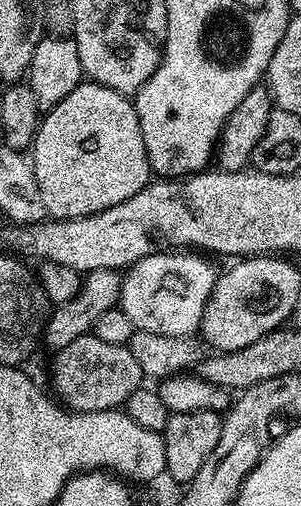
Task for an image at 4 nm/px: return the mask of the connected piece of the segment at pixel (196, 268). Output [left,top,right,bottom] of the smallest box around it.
[119,253,219,337]

